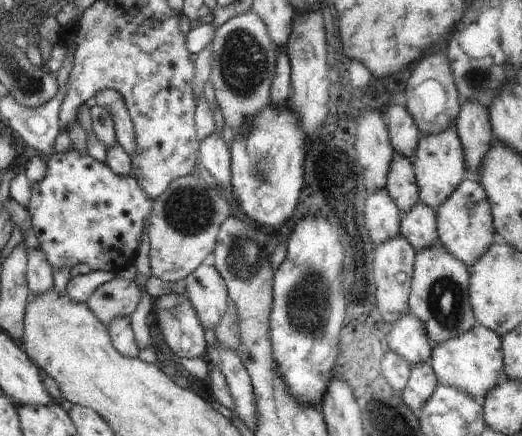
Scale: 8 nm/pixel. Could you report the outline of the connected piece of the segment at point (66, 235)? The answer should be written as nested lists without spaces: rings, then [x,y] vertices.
[[[72,145],[69,150],[61,153],[52,153],[48,155],[45,162],[47,171],[44,178],[37,183],[30,186],[30,197],[28,206],[25,208],[28,211],[31,220],[31,226],[33,233],[39,242],[39,247],[43,250],[45,259],[51,268],[59,268],[62,266],[69,266],[70,268],[79,262],[88,264],[91,270],[95,271],[110,271],[116,273],[124,273],[126,268],[132,268],[132,264],[135,262],[137,256],[137,246],[139,243],[139,236],[141,235],[142,227],[144,226],[147,216],[151,211],[151,199],[147,199],[146,195],[138,184],[136,184],[135,178],[132,175],[118,176],[115,175],[107,166],[106,163],[96,161],[93,157],[90,157],[88,153],[78,152]]]

